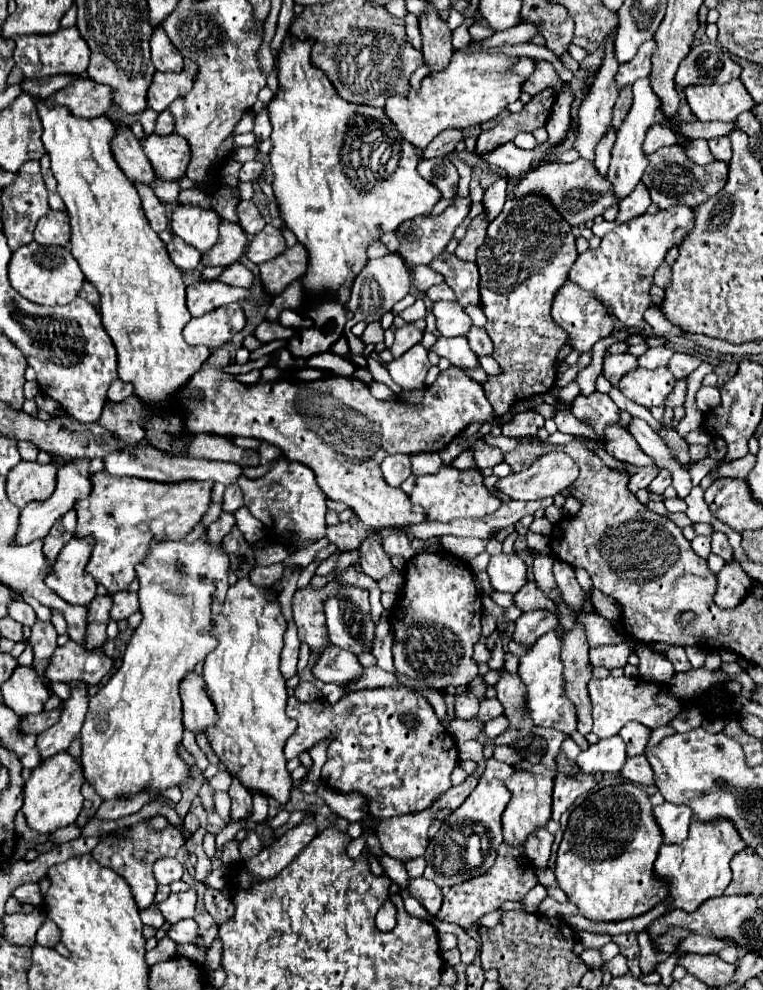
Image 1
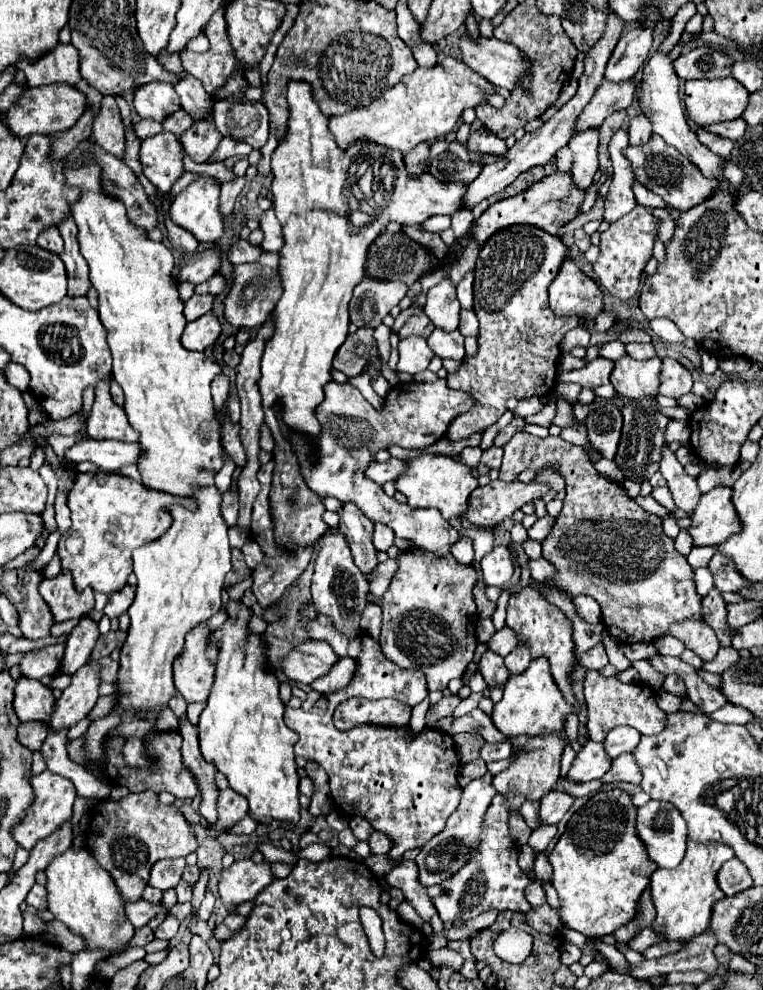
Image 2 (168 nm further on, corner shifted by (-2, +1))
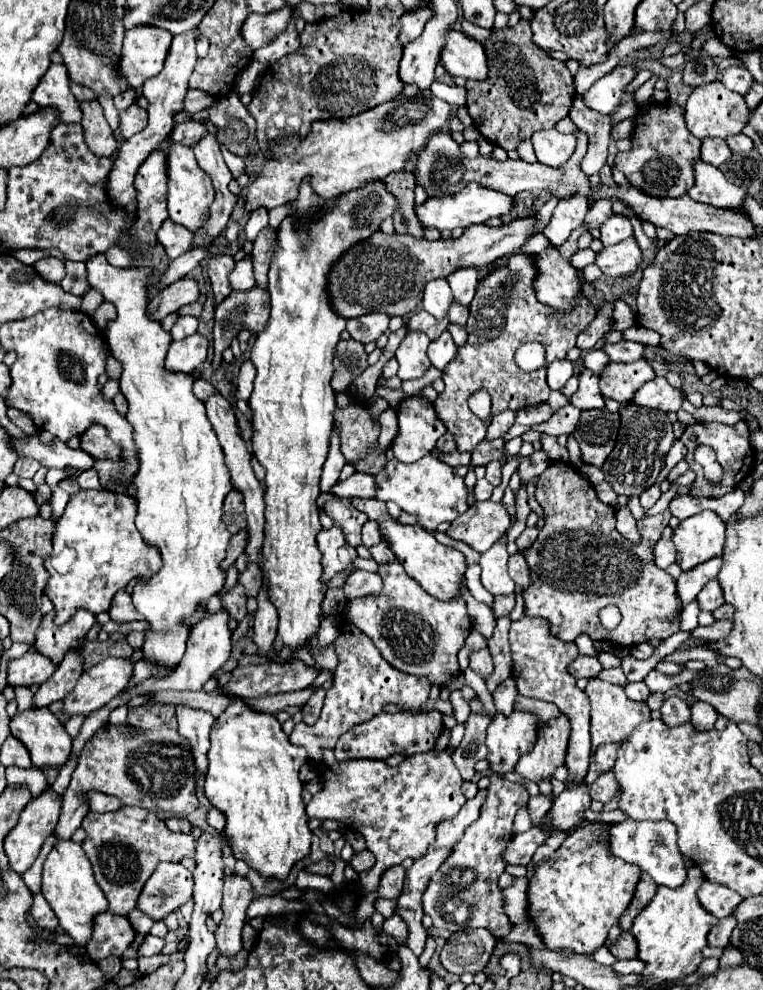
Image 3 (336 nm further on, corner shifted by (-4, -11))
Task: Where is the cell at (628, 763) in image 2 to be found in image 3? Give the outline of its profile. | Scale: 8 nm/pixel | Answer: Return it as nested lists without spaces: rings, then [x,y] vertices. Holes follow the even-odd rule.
[[[613,770],[605,772],[601,778],[597,778],[591,784],[591,798],[599,800],[603,804],[609,802],[611,798],[615,798],[617,794],[619,794],[619,790],[617,790],[617,780],[613,778]]]

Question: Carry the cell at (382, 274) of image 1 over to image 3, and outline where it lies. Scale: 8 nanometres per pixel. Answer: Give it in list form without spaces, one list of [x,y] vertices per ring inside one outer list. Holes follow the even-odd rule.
[[[385,312],[363,314],[363,316],[347,320],[347,332],[351,334],[353,340],[359,340],[363,344],[375,342],[383,332],[387,332],[389,320],[391,320],[391,316]]]

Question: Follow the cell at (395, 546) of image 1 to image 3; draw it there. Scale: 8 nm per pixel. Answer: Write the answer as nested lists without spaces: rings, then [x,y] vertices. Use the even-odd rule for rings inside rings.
[[[367,520],[365,526],[363,526],[363,544],[365,544],[367,548],[371,548],[371,546],[375,546],[375,544],[379,544],[379,542],[381,542],[381,534],[379,534],[377,522]]]

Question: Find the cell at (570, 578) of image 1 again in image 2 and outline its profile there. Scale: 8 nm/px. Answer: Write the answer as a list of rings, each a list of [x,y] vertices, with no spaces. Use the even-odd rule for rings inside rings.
[[[529,558],[529,570],[531,570],[531,578],[539,580],[539,582],[549,578],[551,574],[555,574],[555,568],[549,566],[549,562],[545,558],[539,558],[539,560]]]

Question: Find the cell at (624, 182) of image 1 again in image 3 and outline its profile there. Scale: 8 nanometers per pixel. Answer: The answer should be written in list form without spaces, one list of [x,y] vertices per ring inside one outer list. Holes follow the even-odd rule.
[[[611,214],[605,224],[601,226],[601,242],[603,246],[611,246],[611,244],[617,244],[625,238],[633,236],[633,226],[629,222],[627,216],[623,214]]]

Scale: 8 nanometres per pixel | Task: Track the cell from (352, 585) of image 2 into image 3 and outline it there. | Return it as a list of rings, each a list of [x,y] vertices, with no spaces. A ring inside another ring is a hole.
[[[333,526],[331,530],[321,530],[317,536],[317,546],[323,554],[323,584],[329,586],[331,578],[339,572],[351,572],[357,550],[347,544],[343,530]]]

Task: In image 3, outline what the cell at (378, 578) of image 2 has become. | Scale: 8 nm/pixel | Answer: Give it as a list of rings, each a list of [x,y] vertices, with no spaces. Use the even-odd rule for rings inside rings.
[[[353,570],[343,586],[343,592],[349,600],[363,598],[363,596],[379,596],[383,592],[383,580],[377,572]]]

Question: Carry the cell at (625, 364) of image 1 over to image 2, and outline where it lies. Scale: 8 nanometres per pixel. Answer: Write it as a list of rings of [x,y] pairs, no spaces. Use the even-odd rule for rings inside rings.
[[[595,358],[591,362],[587,362],[583,368],[573,370],[573,372],[565,372],[559,374],[559,378],[563,382],[575,382],[583,388],[589,388],[595,392],[595,396],[599,398],[613,398],[615,388],[609,382],[609,374],[611,374],[611,360],[605,358]]]

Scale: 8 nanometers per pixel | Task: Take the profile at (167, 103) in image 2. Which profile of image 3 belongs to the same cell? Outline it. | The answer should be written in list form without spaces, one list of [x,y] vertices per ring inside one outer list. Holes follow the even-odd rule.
[[[131,104],[125,112],[121,112],[121,134],[123,138],[131,138],[133,134],[141,132],[145,128],[147,122],[147,114],[143,108],[139,108],[137,104]]]

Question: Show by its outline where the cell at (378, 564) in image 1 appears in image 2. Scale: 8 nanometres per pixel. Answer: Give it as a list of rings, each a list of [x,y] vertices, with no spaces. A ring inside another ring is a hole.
[[[343,504],[339,514],[339,530],[347,536],[353,562],[363,574],[369,574],[377,566],[377,550],[371,542],[371,528],[373,522],[355,506],[355,504]]]

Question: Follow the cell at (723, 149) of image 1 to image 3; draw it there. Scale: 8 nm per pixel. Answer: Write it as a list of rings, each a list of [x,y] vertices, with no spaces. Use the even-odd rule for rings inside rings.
[[[705,138],[701,144],[701,160],[713,166],[721,166],[731,158],[731,150],[721,138]]]

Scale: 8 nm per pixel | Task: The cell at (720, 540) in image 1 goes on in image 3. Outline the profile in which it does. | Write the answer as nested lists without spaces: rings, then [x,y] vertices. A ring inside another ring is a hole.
[[[717,580],[713,582],[707,582],[705,588],[701,590],[701,594],[697,596],[699,604],[701,604],[701,610],[717,610],[719,606],[725,604],[725,598],[721,594],[721,586]]]

